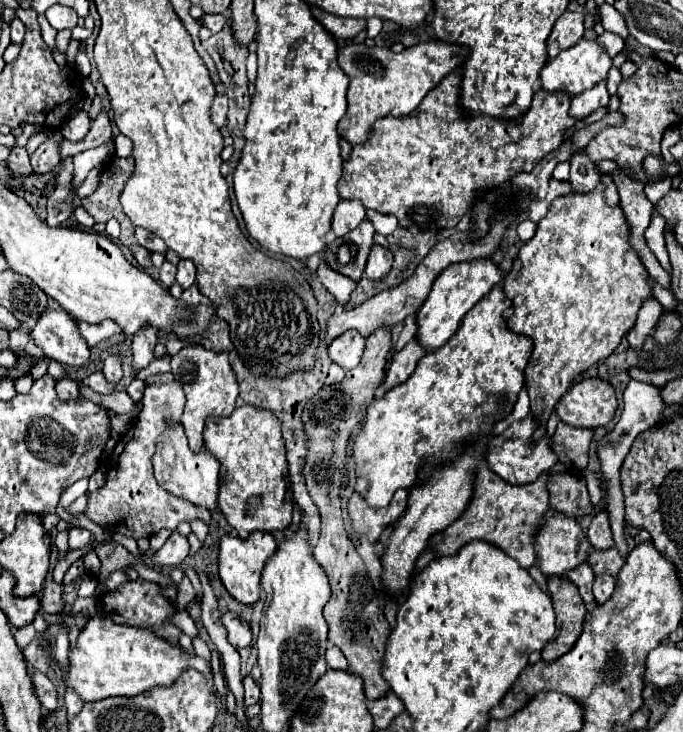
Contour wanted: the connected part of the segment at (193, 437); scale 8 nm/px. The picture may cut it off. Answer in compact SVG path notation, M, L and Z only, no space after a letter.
M186 346L172 358L172 374L186 392L186 408L182 414L182 426L186 430L190 448L194 454L204 450L204 422L208 416L230 416L236 408L238 382L228 362L226 352L212 352L202 346Z

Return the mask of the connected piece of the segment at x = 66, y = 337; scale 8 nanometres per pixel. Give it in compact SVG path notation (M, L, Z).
M46 310L32 328L32 338L46 358L80 368L88 362L90 350L78 334L76 322L64 310Z

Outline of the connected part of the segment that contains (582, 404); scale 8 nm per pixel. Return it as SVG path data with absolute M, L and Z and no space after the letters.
M586 378L572 386L556 404L562 422L578 428L606 426L616 412L616 392L600 378Z

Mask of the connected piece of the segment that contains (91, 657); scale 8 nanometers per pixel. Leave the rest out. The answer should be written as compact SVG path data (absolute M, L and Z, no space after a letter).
M100 614L90 616L76 646L70 646L68 658L68 686L76 688L84 702L96 702L110 696L138 696L156 686L170 686L190 668L198 670L206 678L210 694L214 694L212 666L208 660L186 652L180 644L170 644L146 628L116 624L108 616Z

